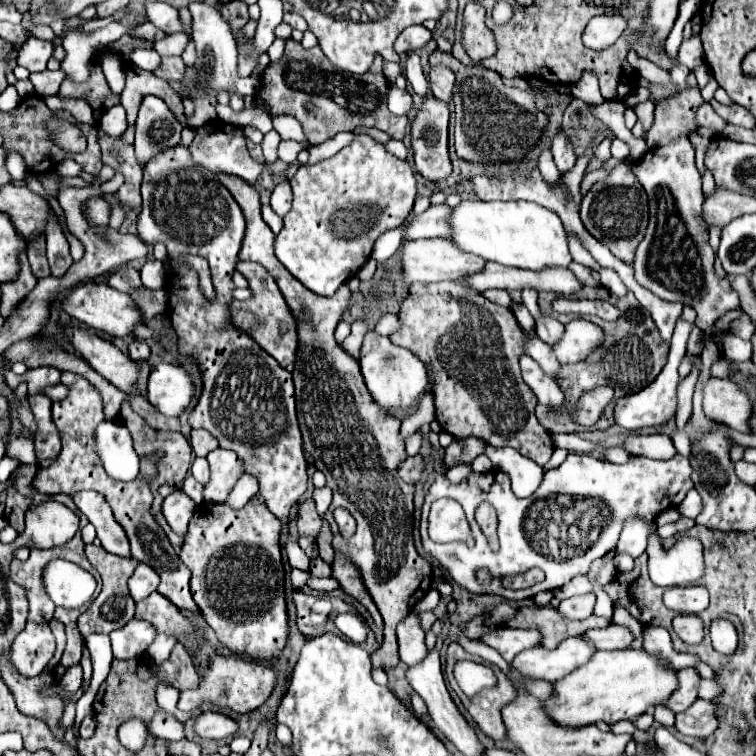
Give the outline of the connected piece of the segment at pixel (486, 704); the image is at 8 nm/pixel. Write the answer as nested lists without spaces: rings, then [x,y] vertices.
[[[488,664],[488,666],[492,666],[494,674],[498,676],[498,686],[496,686],[496,688],[484,690],[484,692],[480,692],[480,694],[476,694],[474,698],[466,698],[460,688],[454,688],[454,690],[456,690],[456,694],[460,696],[460,700],[462,700],[462,704],[466,706],[466,710],[470,712],[470,716],[474,718],[474,722],[476,722],[490,738],[494,738],[494,740],[504,740],[504,738],[506,738],[506,726],[504,726],[504,722],[502,722],[502,714],[500,714],[500,712],[502,712],[502,708],[504,708],[508,702],[512,702],[512,700],[516,698],[516,688],[514,688],[514,684],[506,678],[506,674],[504,674],[498,666],[494,666],[494,664]]]

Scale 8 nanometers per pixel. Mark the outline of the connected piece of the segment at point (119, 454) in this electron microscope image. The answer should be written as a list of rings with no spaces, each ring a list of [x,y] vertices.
[[[102,422],[94,430],[94,450],[108,476],[116,480],[132,480],[138,474],[138,454],[132,446],[132,436],[120,422]]]

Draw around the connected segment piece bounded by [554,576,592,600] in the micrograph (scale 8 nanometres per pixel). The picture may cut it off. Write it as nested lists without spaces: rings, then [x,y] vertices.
[[[576,576],[572,582],[568,582],[568,586],[562,586],[560,590],[554,592],[556,598],[564,600],[564,598],[570,598],[570,596],[576,596],[576,594],[586,594],[592,590],[592,584],[586,576]]]

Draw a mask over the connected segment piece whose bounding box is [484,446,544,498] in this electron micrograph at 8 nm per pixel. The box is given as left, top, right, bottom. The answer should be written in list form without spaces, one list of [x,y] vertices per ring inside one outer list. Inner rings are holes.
[[[486,446],[484,452],[496,470],[502,470],[512,480],[512,492],[518,498],[532,496],[544,478],[544,468],[540,468],[534,461],[522,456],[510,447],[494,448]]]

